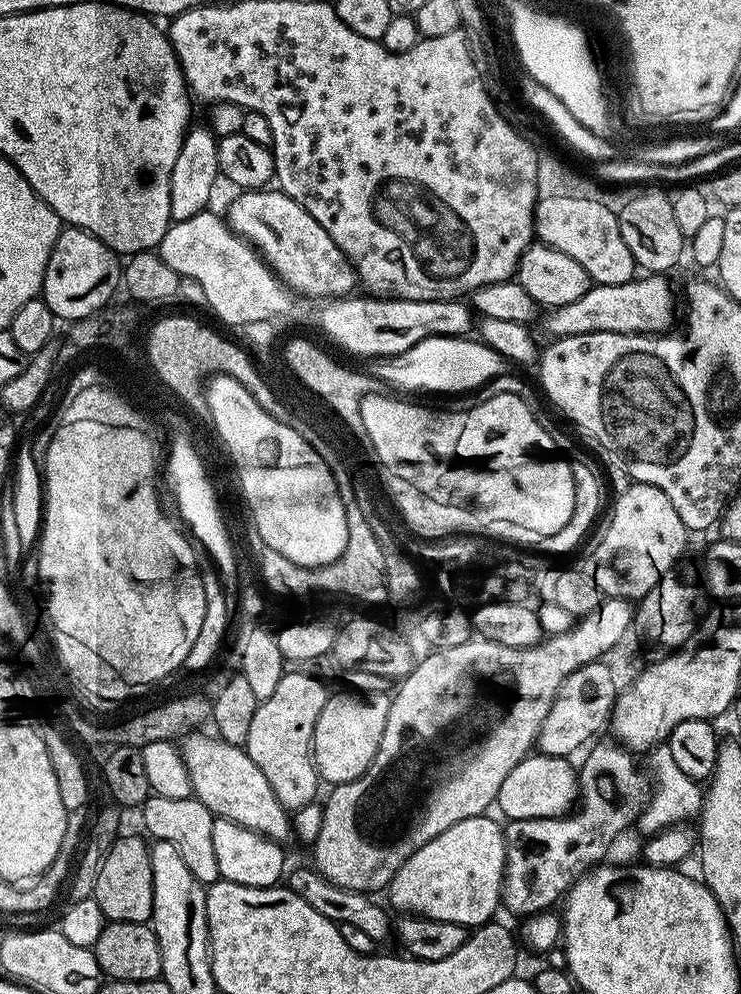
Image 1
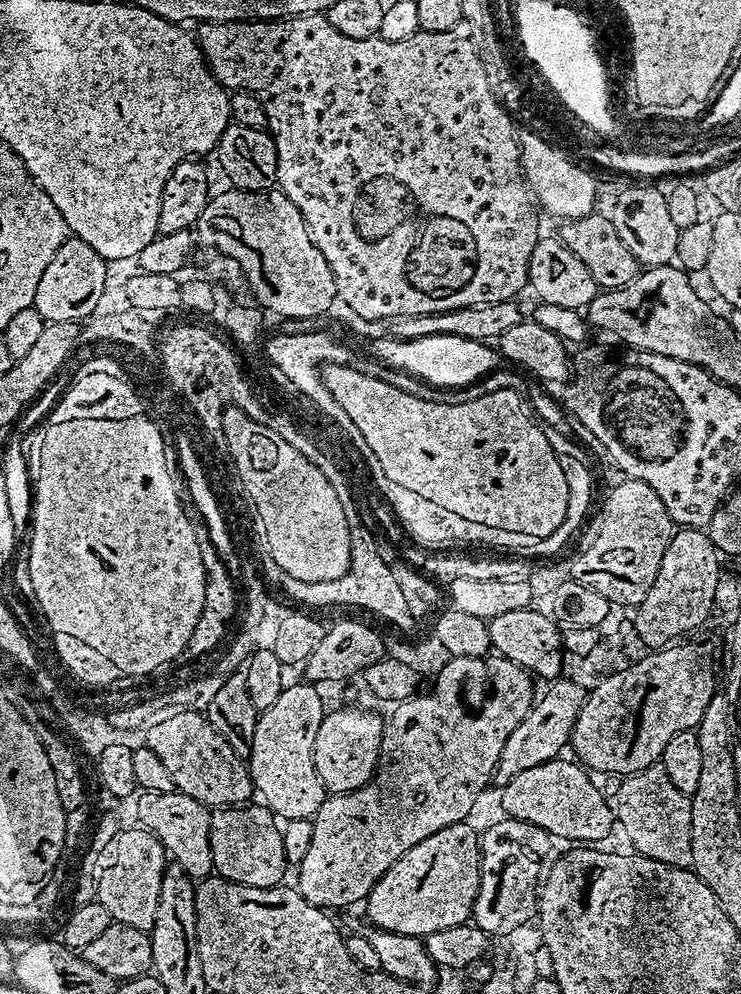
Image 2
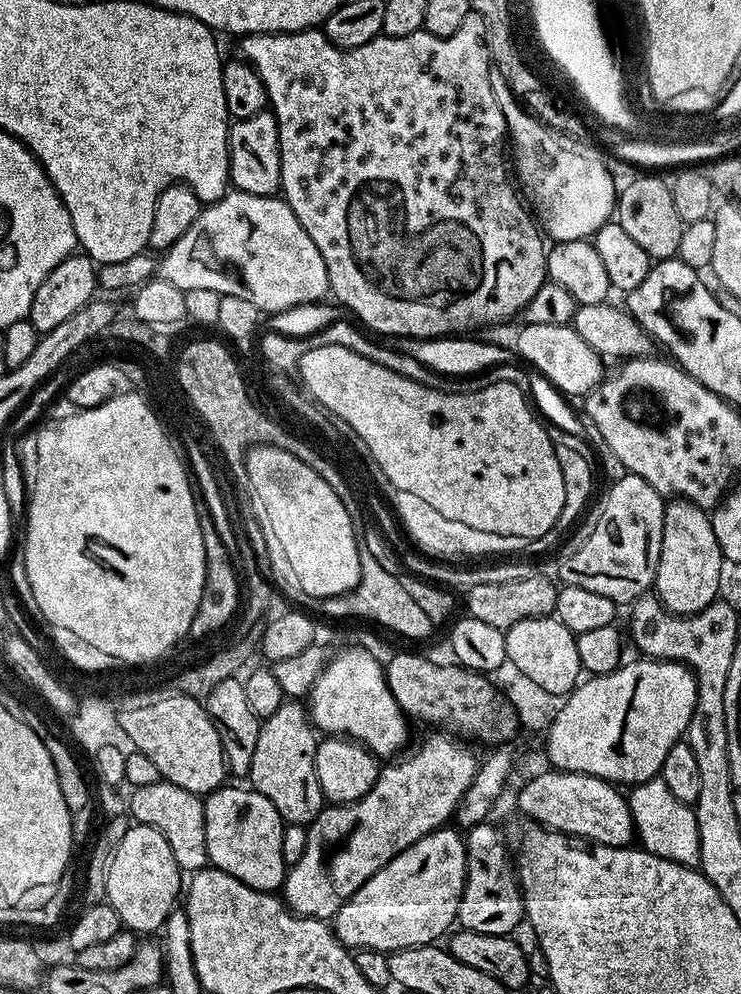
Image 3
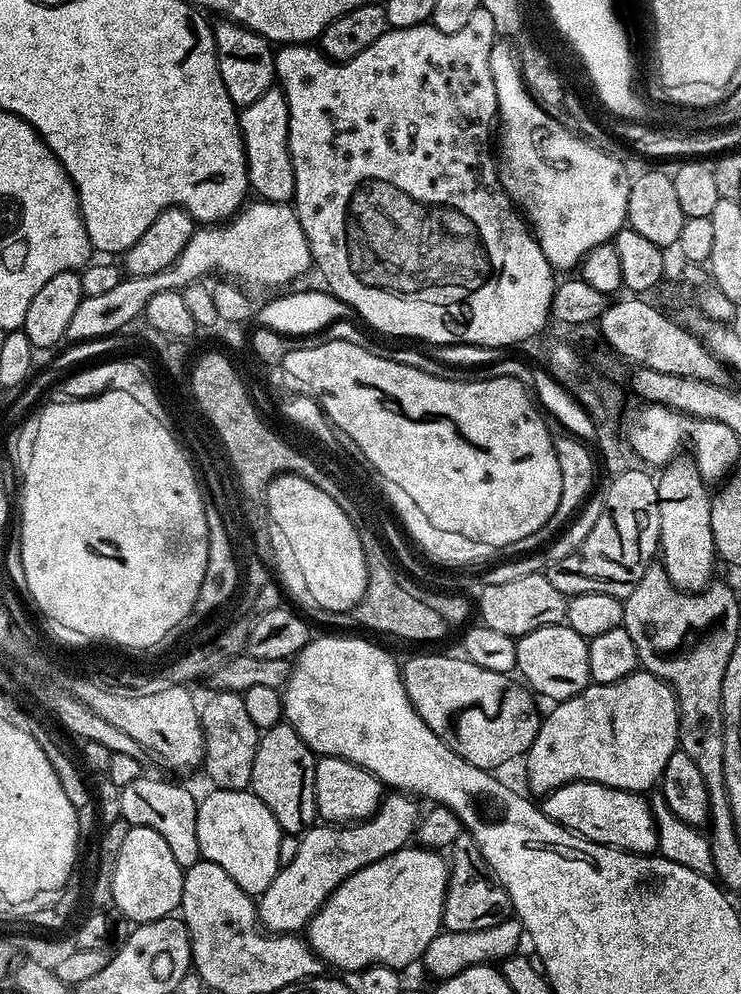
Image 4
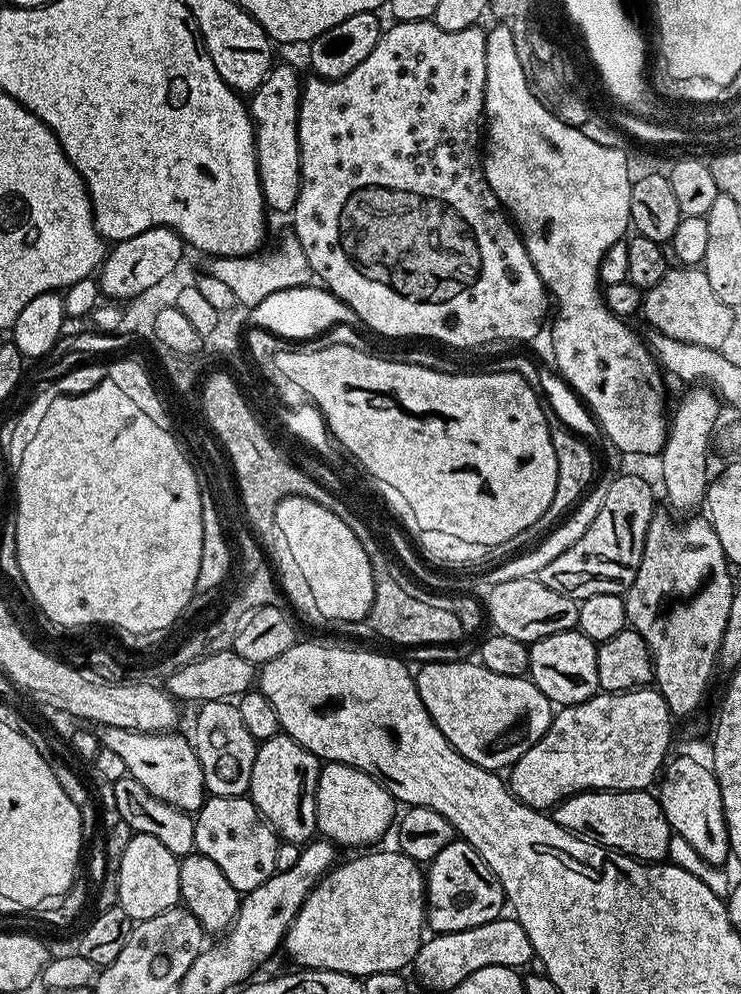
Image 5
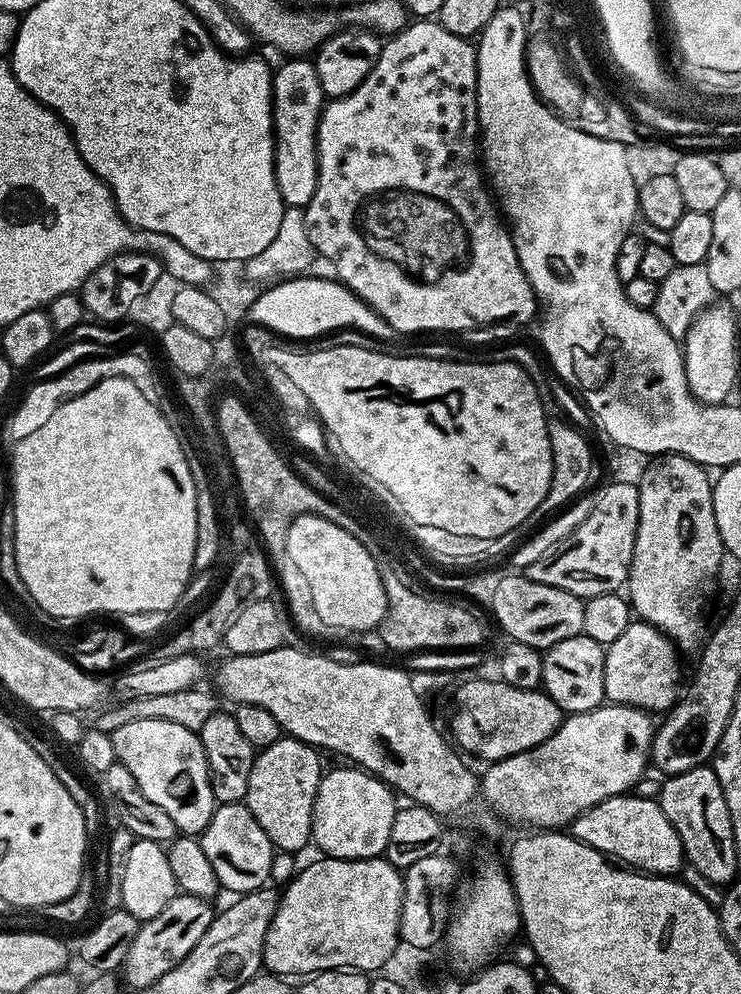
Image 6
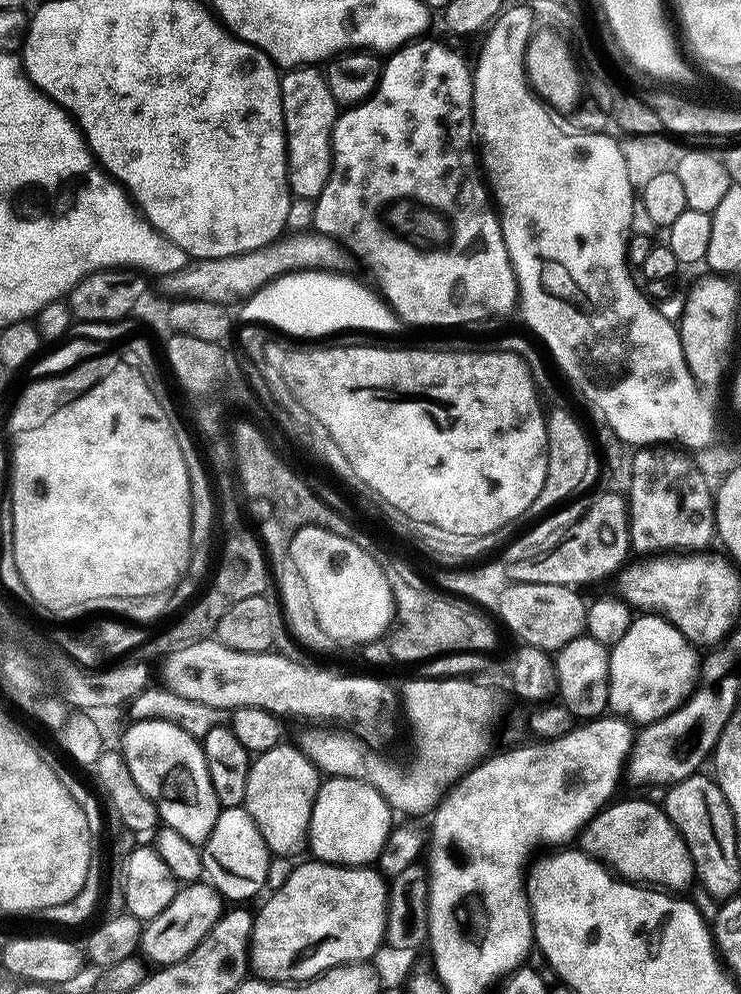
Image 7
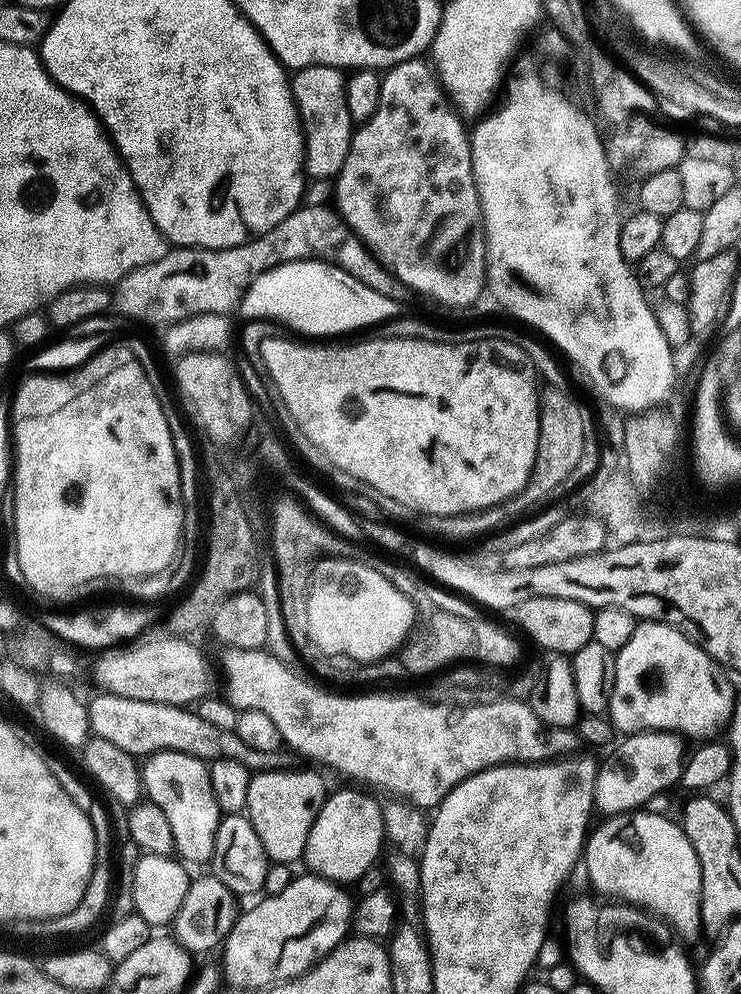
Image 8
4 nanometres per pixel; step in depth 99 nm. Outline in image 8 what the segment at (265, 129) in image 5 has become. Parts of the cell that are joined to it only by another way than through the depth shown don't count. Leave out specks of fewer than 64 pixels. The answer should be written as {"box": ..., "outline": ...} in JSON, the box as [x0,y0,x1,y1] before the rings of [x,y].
{"box":[291,66,354,181],"outline":[[[306,66],[291,73],[292,97],[304,129],[304,171],[312,180],[331,181],[342,170],[352,141],[354,121],[346,110],[346,76],[330,66]]]}

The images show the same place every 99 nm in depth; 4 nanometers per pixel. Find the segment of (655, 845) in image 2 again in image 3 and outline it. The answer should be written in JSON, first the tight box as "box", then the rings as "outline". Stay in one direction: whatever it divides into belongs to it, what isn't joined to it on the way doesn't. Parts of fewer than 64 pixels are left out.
{"box":[628,777,701,868],"outline":[[[660,777],[635,785],[628,794],[628,809],[635,823],[637,839],[645,851],[688,868],[699,867],[701,844],[695,809],[679,802]]]}

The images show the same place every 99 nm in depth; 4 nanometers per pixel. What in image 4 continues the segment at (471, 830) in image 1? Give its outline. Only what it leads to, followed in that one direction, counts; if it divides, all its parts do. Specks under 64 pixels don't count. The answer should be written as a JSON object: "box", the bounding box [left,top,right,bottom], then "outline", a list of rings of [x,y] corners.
{"box":[306,846,450,974],"outline":[[[405,846],[399,848],[394,854],[390,854],[386,858],[382,858],[378,862],[374,862],[370,866],[366,866],[362,870],[358,870],[354,874],[350,874],[338,886],[338,890],[334,890],[334,894],[330,894],[330,898],[318,910],[318,914],[314,914],[314,918],[309,922],[306,929],[306,939],[308,945],[314,949],[316,955],[320,957],[325,965],[333,964],[336,968],[345,968],[348,972],[353,974],[359,973],[365,968],[372,968],[375,964],[384,964],[387,968],[394,968],[397,970],[404,970],[407,964],[412,964],[423,957],[425,950],[430,946],[430,942],[442,931],[444,922],[444,899],[448,893],[448,874],[450,871],[450,864],[447,859],[444,860],[439,851],[426,848],[423,846]]]}

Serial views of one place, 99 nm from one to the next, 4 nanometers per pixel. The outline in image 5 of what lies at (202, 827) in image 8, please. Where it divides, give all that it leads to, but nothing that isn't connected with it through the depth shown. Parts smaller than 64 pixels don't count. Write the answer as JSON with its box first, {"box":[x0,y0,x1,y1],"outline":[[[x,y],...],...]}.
{"box":[99,728,206,814],"outline":[[[105,728],[99,729],[99,741],[101,745],[114,754],[122,757],[122,762],[126,762],[128,775],[132,776],[154,798],[174,806],[178,810],[195,814],[200,811],[206,799],[206,789],[202,778],[202,766],[196,757],[196,749],[193,741],[184,736],[175,736],[175,731],[167,732],[135,732],[125,728]]]}

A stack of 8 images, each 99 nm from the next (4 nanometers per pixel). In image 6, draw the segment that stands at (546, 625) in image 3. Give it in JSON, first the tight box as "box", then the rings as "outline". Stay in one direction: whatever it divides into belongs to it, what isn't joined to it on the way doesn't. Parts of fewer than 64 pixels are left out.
{"box":[540,635,605,714],"outline":[[[586,635],[566,638],[543,653],[540,661],[540,678],[543,691],[557,703],[564,714],[589,712],[605,703],[604,661],[605,645],[594,642],[594,638]]]}

